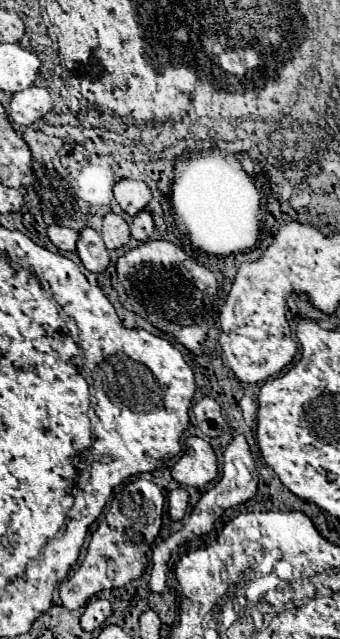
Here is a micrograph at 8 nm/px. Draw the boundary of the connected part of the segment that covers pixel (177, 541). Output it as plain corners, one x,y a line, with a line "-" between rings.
236,434
236,436
232,438
232,442
226,446
226,450
224,450
223,453
222,466
222,480
220,480
210,492
204,492
204,496
202,496
202,498
198,500
198,504
192,508
190,518
184,522
182,530
178,530
176,534
172,534
168,540
160,542
158,546
154,546
154,550
152,550
152,552
154,552
154,554
152,554
152,562
154,562
154,564
152,564
152,578
150,578
150,584
148,584
152,592
162,592
162,590
166,588
167,573
169,572
169,567
166,566
166,564
168,564
170,560
170,556
166,556
166,554
172,554
172,550
178,548
182,542
206,534
206,532
212,528
214,520
220,518
224,510
228,510
228,508
232,508
232,506
236,506
236,504
242,504
242,502
254,498
256,486
258,486
258,472
256,472
256,464
254,464
252,452
250,452
250,448
248,448
248,442
246,442
246,438
244,438
242,434

